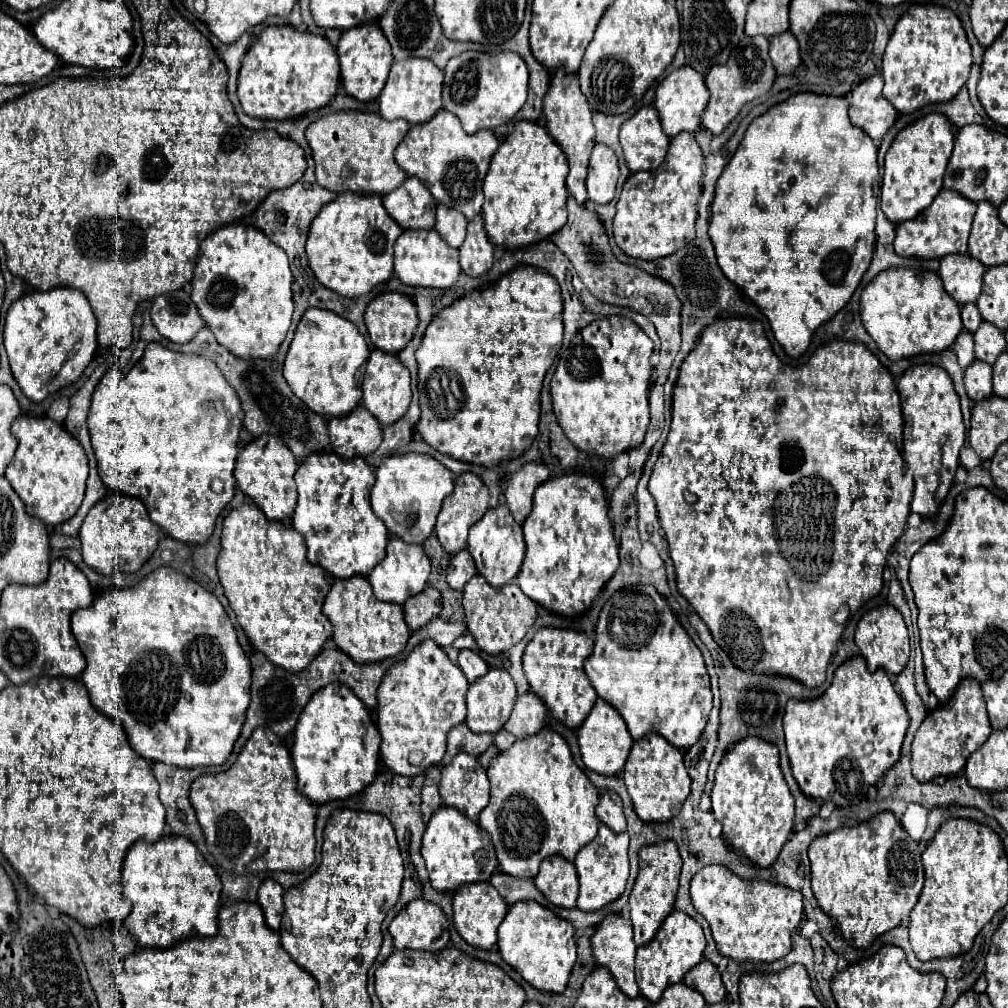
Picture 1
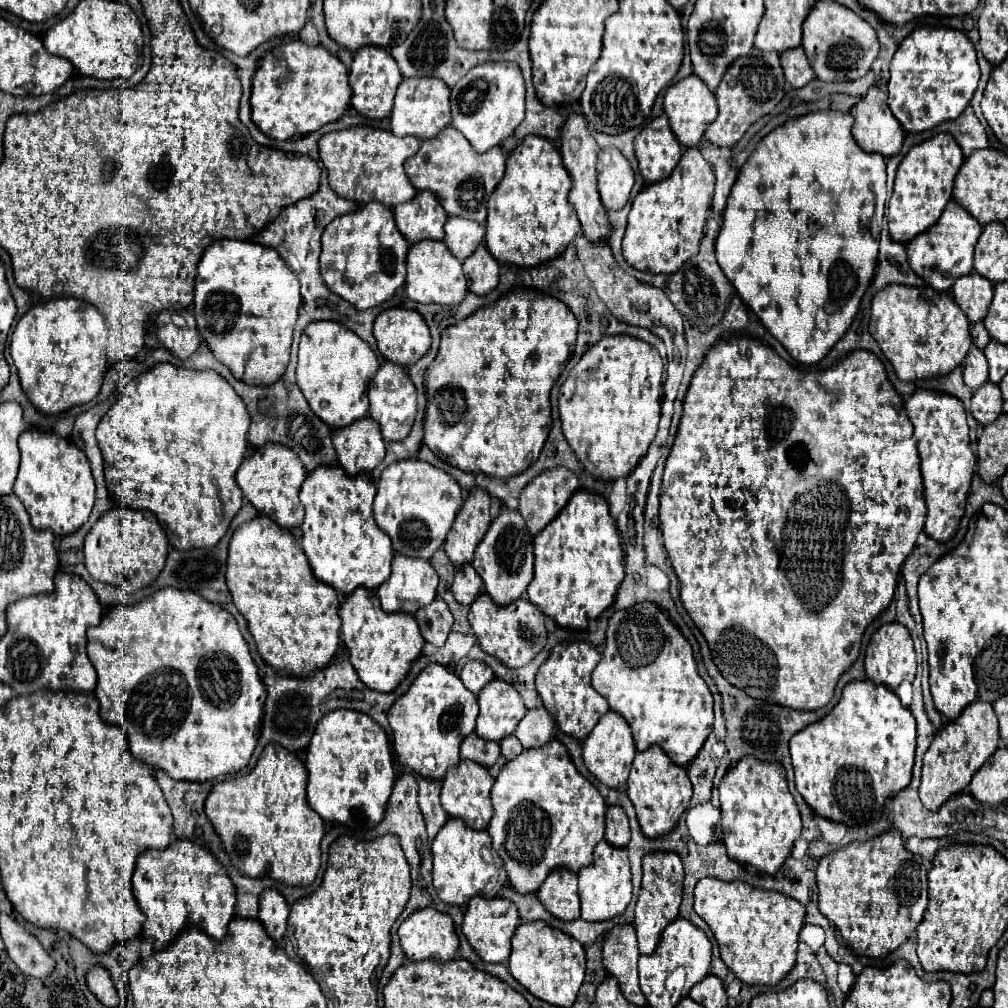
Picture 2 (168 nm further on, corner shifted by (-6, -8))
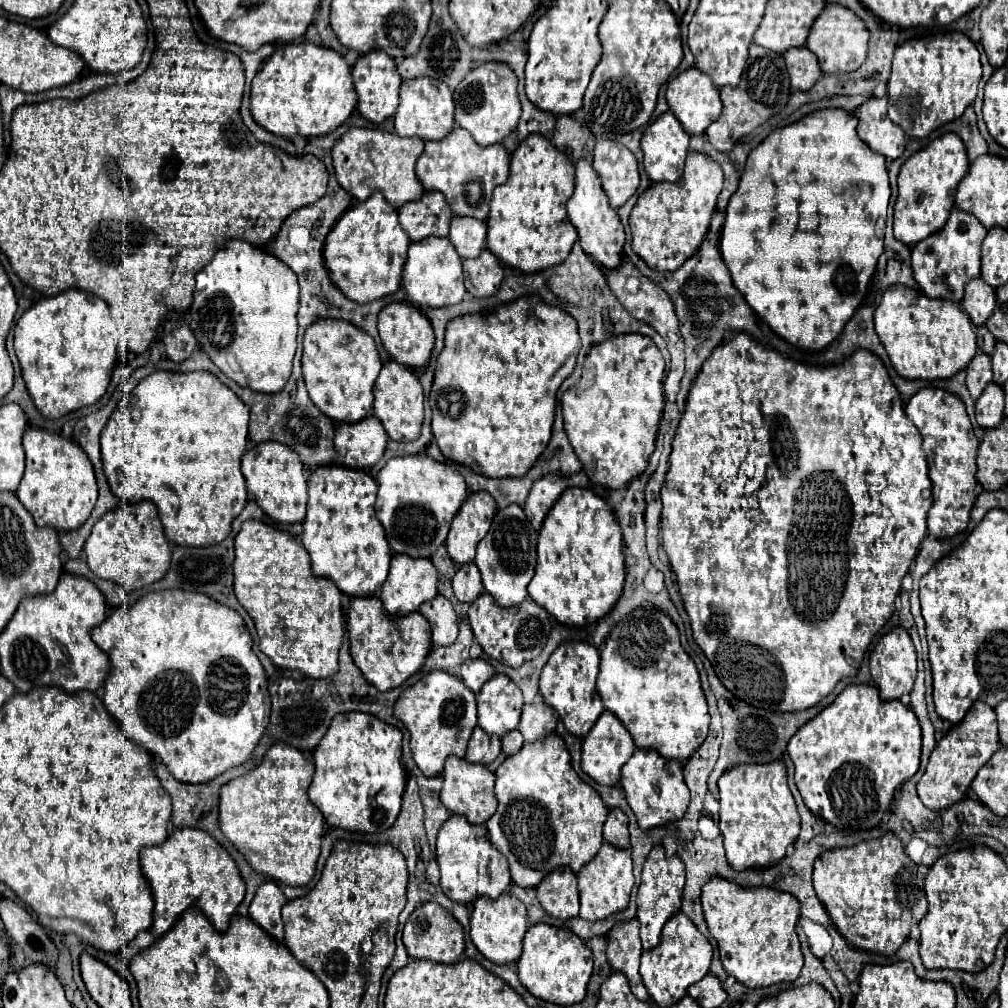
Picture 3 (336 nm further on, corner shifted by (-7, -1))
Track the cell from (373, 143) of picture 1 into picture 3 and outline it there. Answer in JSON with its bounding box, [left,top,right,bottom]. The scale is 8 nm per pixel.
[332,128,424,208]

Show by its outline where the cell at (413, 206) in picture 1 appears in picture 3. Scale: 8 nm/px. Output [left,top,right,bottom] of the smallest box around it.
[398,192,452,242]

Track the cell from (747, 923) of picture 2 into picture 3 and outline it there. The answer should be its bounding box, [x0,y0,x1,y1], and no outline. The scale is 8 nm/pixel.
[702,878,802,988]

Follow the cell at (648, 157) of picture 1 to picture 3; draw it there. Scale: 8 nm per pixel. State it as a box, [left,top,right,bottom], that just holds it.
[642,112,690,182]

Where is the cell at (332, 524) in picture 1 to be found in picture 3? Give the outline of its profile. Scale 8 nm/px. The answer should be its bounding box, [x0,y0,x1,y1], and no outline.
[302,466,392,596]

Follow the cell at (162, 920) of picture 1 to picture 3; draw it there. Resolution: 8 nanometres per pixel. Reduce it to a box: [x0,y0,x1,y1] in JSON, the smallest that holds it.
[140,828,246,936]

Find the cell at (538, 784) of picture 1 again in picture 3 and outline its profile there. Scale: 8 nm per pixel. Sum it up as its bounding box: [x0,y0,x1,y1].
[486,734,608,888]

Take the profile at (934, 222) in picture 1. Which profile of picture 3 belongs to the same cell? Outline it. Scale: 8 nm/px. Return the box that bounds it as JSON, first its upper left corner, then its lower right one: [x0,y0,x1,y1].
[912,208,986,302]

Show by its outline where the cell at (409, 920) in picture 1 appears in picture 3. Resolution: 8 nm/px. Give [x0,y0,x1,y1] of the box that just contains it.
[404,902,464,964]

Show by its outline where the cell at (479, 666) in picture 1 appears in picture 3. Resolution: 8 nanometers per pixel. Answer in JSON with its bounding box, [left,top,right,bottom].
[460,658,494,694]

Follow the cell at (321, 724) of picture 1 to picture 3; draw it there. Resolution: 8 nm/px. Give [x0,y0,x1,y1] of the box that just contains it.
[308,712,408,834]

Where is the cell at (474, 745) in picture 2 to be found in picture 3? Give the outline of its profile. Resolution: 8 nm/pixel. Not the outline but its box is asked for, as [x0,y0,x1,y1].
[466,726,502,764]

